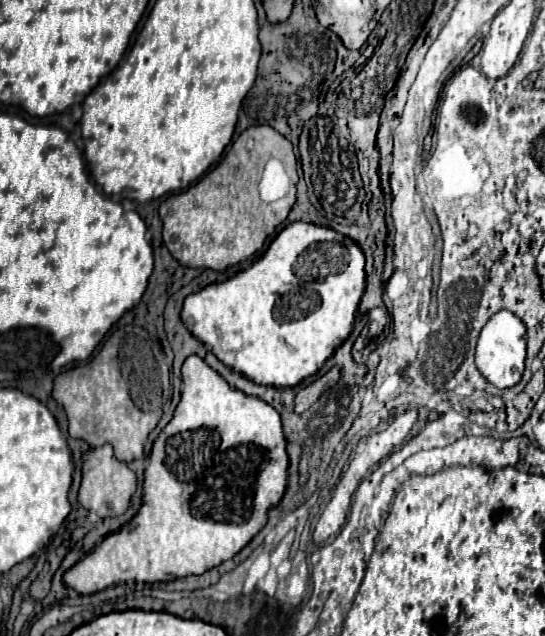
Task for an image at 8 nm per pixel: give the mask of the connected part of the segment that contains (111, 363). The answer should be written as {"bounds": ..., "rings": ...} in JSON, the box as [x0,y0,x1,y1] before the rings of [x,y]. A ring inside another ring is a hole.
{"bounds":[53,324,171,462],"rings":[[[127,324],[109,336],[91,362],[61,372],[53,380],[53,398],[65,408],[69,436],[81,438],[89,446],[111,444],[121,462],[131,462],[143,456],[147,436],[159,422],[155,414],[159,410],[163,414],[163,392],[167,388],[171,388],[169,368],[159,342],[147,330]]]}

